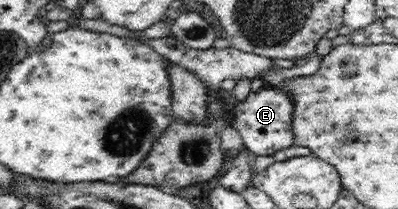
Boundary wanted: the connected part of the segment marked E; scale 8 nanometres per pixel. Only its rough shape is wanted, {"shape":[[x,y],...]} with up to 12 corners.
{"shape":[[285,89],[251,91],[233,107],[245,148],[272,156],[294,145]]}

